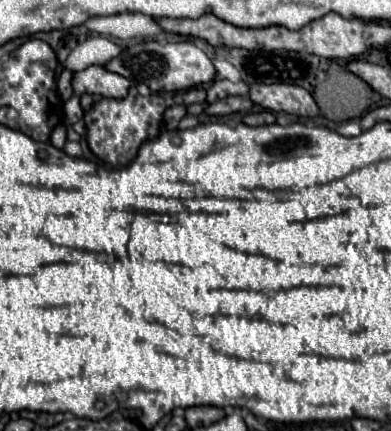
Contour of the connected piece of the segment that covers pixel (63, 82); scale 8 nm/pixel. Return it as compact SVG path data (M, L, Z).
M64 69L58 79L58 93L64 101L70 99L70 95L72 95L72 77L74 77L74 73L70 69Z

